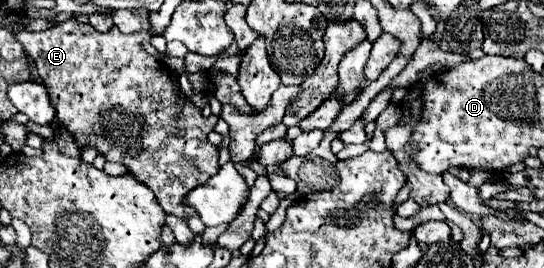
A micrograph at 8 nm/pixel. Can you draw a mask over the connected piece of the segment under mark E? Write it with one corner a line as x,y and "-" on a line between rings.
66,20
42,32
18,32
16,40
24,46
28,56
34,58
42,84
48,88
48,94
56,104
60,126
72,132
76,144
82,150
96,148
108,162
124,164
128,174
136,176
136,180
154,192
158,204
166,214
180,216
182,220
196,216
196,210
184,204
184,196
188,196
192,188
212,178
220,168
218,150
206,140
220,118
204,118
200,114
200,108
196,108
188,98
180,96
172,74
168,74
168,70
164,70
156,58
142,50
140,42
152,40
148,32
122,34
114,26
110,32
102,34
90,24

